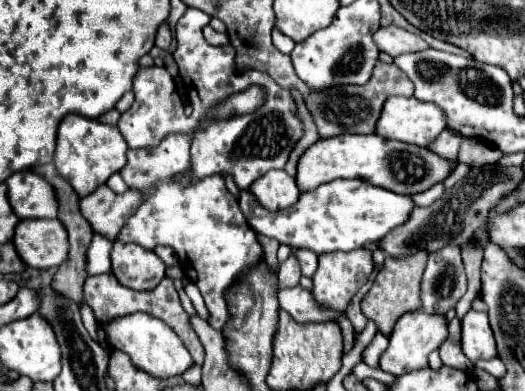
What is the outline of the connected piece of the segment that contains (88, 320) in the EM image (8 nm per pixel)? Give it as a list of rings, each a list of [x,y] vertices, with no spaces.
[[[83,305],[81,315],[83,315],[83,325],[85,325],[85,329],[91,333],[91,337],[93,337],[95,341],[99,341],[99,339],[97,339],[97,321],[95,321],[95,317],[93,317],[93,313],[89,311],[87,305]]]

